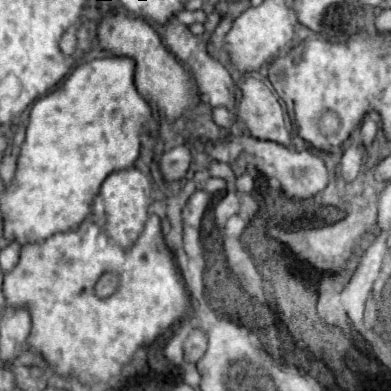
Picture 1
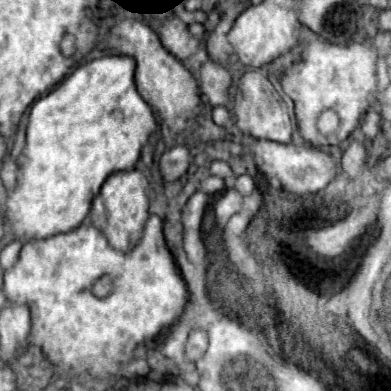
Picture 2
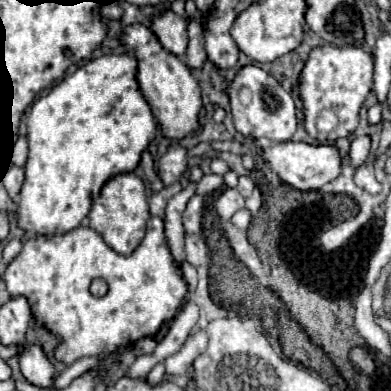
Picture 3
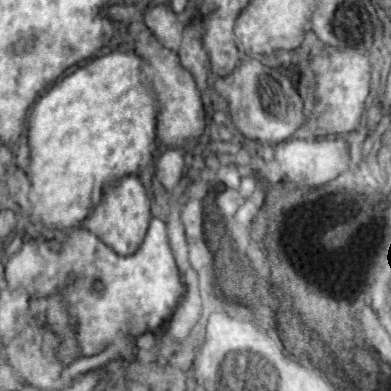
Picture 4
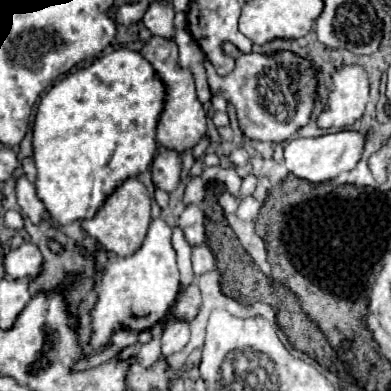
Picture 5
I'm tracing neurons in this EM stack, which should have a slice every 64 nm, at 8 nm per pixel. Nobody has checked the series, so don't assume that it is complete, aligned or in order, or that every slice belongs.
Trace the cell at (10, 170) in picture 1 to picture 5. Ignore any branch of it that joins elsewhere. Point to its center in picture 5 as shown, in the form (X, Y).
(28, 200)

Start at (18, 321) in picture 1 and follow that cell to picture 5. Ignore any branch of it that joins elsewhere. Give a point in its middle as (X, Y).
(11, 297)

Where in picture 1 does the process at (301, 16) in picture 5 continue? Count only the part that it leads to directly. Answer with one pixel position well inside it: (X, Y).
(260, 32)

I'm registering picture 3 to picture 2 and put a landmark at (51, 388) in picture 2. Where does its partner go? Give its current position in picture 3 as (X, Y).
(51, 388)

